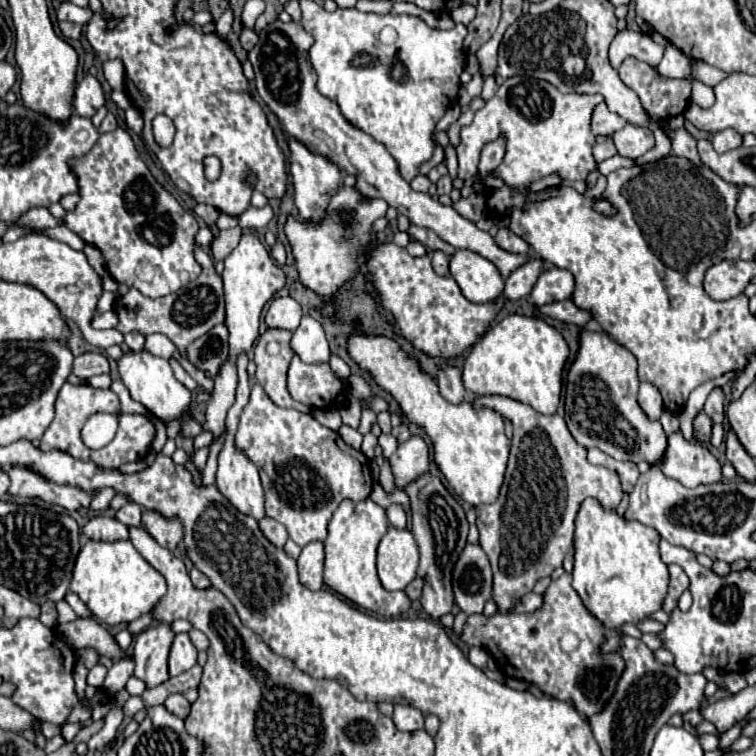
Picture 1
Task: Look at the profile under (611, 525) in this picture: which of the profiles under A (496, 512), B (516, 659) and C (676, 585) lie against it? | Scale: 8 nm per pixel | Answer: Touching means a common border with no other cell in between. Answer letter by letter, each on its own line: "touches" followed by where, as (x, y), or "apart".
A: touches (580, 509)
B: touches (585, 605)
C: touches (668, 586)

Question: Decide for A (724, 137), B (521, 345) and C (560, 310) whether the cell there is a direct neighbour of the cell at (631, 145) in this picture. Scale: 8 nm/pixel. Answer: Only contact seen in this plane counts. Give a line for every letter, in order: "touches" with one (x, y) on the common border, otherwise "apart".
A: apart
B: apart
C: apart

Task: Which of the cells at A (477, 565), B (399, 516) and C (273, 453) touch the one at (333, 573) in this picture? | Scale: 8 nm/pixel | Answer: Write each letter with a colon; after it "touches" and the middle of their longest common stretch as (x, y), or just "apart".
A: apart
B: touches (386, 515)
C: touches (335, 510)

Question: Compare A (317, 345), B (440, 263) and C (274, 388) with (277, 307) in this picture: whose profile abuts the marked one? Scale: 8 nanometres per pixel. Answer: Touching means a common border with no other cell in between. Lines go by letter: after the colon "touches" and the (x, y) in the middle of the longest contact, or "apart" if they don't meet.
A: touches (298, 325)
B: apart
C: touches (281, 327)

